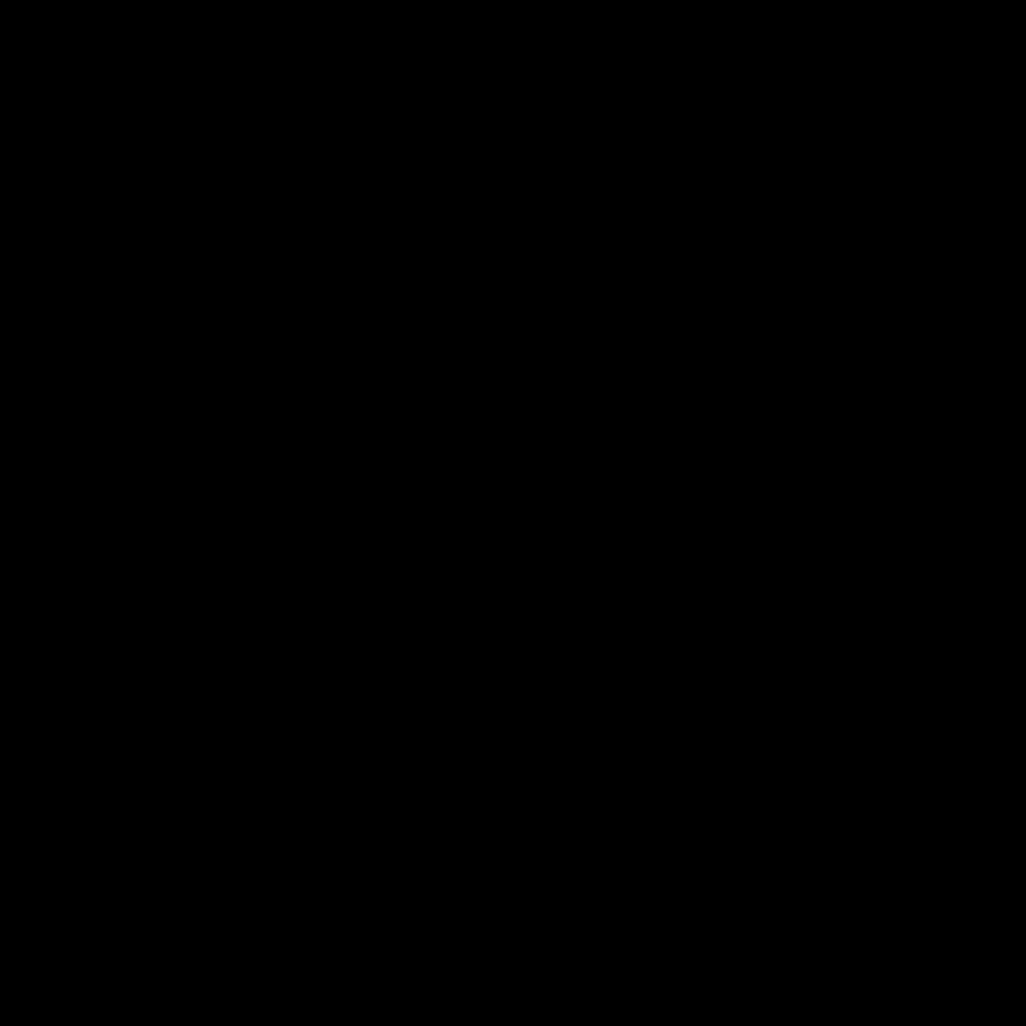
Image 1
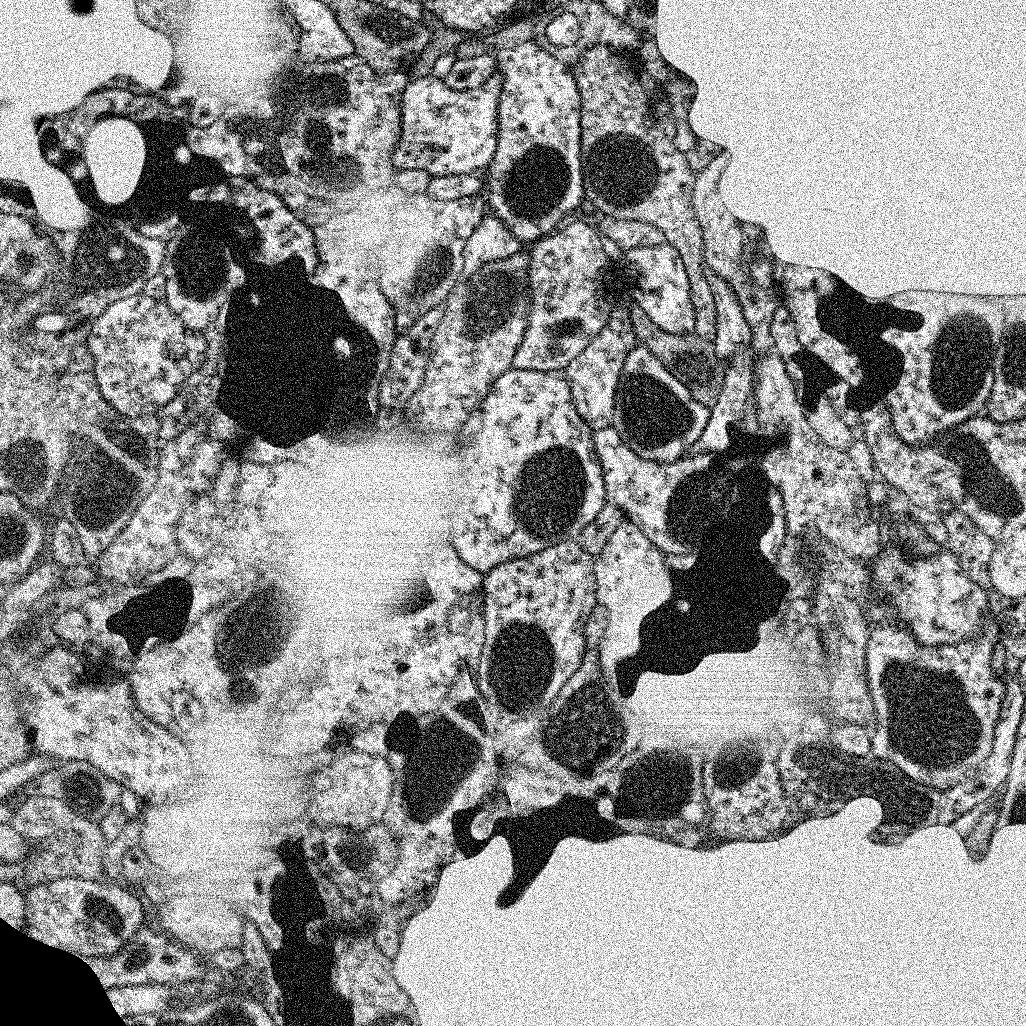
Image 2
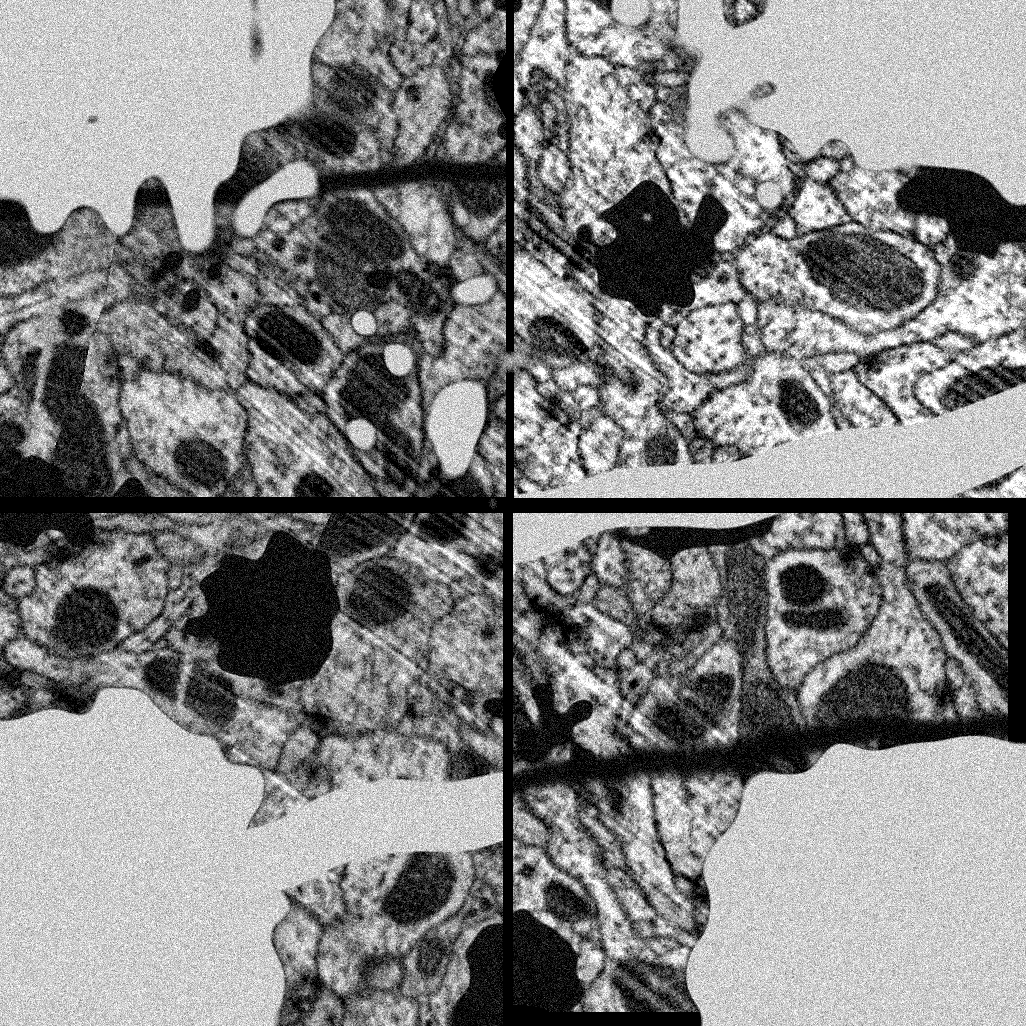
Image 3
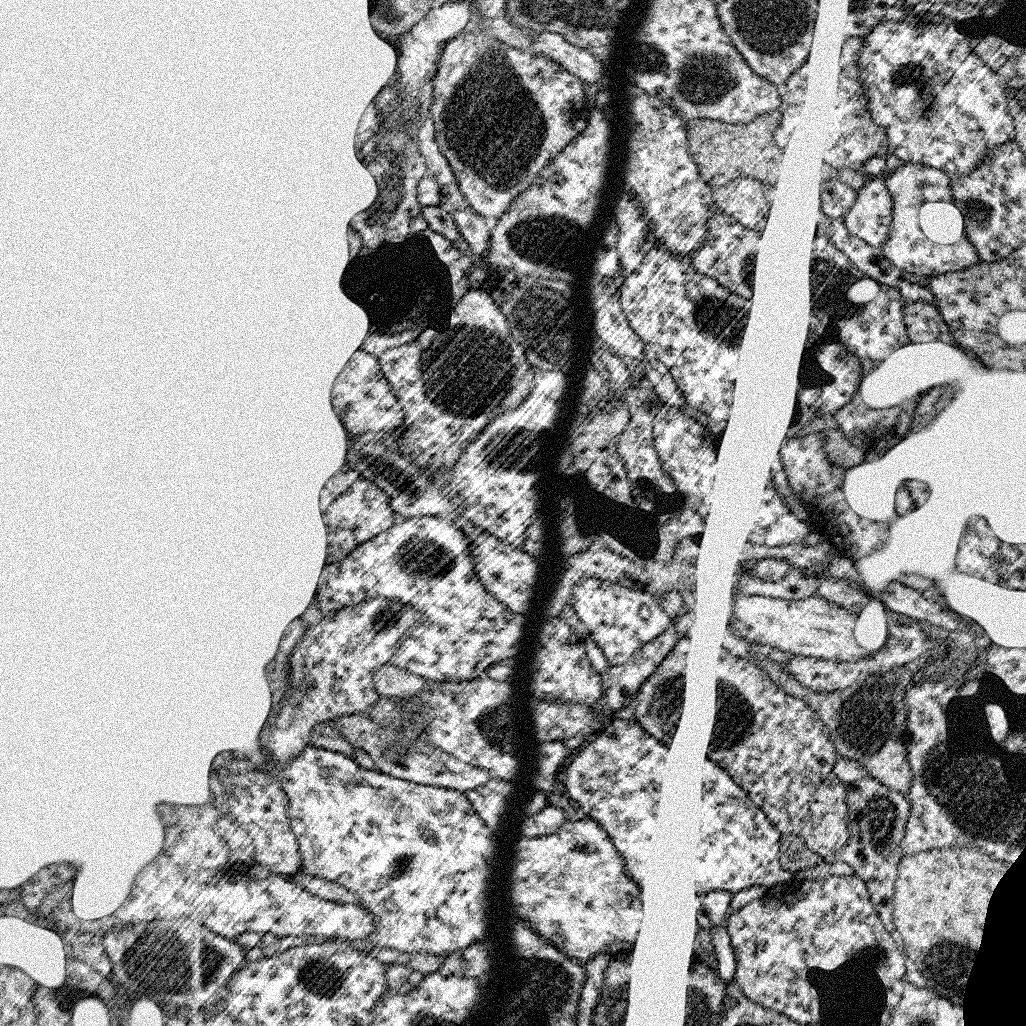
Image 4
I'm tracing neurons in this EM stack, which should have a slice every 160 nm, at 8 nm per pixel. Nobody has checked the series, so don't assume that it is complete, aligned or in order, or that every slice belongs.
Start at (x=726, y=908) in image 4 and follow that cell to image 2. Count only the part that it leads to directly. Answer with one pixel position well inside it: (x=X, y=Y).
(x=464, y=74)

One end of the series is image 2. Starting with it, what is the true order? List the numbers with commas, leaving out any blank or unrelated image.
2, 4, 3

